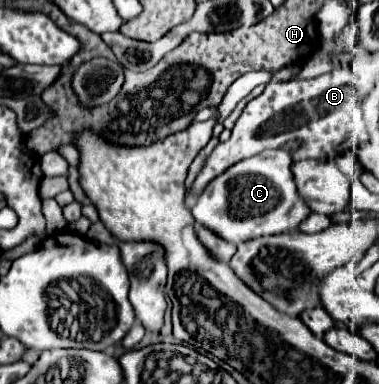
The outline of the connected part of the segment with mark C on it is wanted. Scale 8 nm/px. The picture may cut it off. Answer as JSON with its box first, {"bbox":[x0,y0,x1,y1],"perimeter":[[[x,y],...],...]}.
{"bbox":[191,140,311,246],"perimeter":[[[293,140],[277,150],[267,150],[265,154],[233,164],[225,174],[209,182],[197,198],[197,204],[191,210],[195,222],[235,246],[253,238],[299,230],[301,222],[311,214],[291,172],[291,152],[299,146],[301,142]]]}

